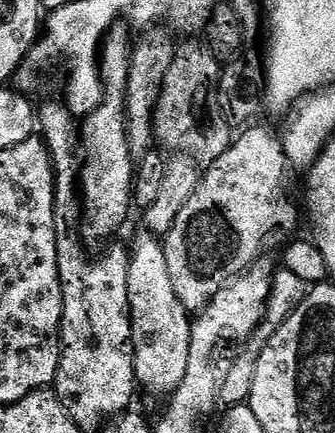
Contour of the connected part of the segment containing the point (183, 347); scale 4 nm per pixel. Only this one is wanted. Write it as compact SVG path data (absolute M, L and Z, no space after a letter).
M146 235L130 250L129 307L135 348L135 379L149 389L174 391L187 378L193 321L183 305L165 263L165 251L154 236Z

